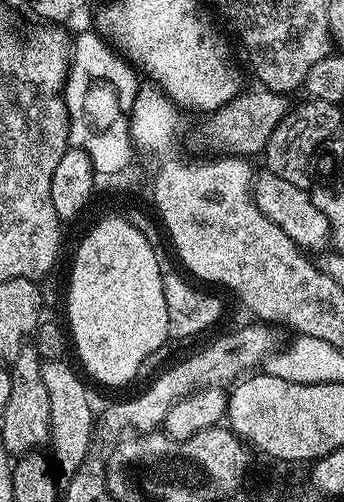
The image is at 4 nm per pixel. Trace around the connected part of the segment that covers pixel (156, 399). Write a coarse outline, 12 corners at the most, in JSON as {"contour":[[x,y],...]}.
{"contour":[[259,320],[114,403],[108,426],[159,427],[178,399],[235,383],[277,349]]}

